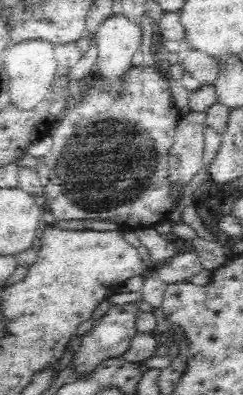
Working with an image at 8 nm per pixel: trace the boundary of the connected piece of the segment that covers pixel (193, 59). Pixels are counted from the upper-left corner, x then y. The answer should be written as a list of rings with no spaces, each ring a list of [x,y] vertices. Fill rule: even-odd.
[[[180,47],[177,54],[178,62],[182,64],[184,70],[189,72],[202,85],[215,84],[218,80],[218,74],[222,70],[220,59],[210,58],[210,56],[206,56],[201,52],[185,47]]]

